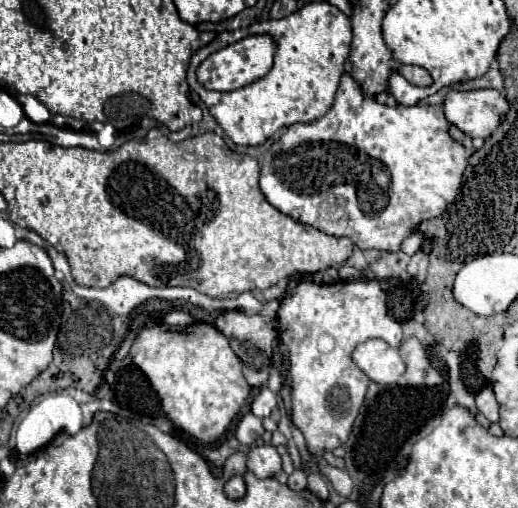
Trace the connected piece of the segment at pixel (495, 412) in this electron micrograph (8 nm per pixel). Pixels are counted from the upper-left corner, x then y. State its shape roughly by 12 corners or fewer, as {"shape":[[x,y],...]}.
{"shape":[[489,386],[475,396],[489,422],[499,420],[499,404]]}

